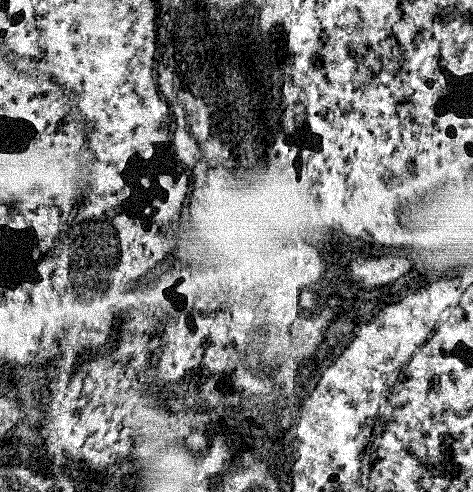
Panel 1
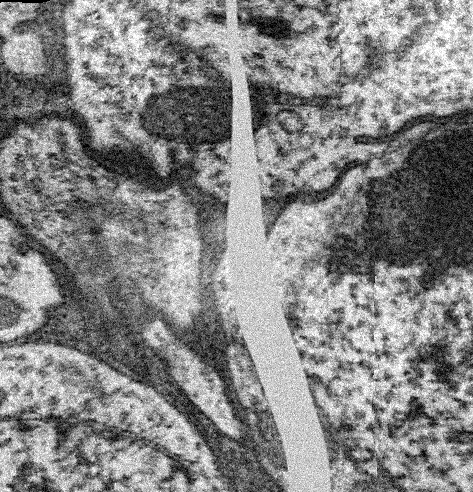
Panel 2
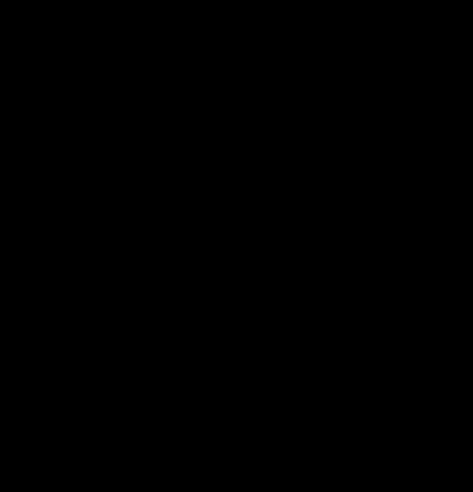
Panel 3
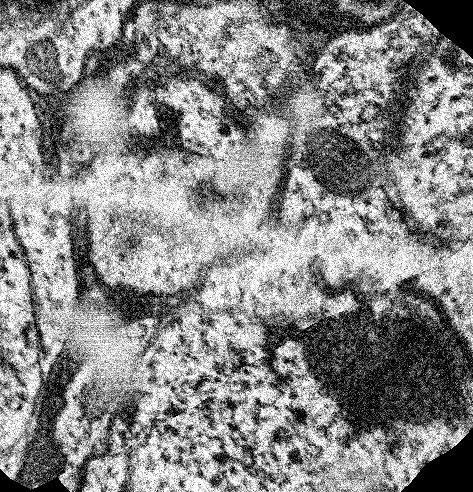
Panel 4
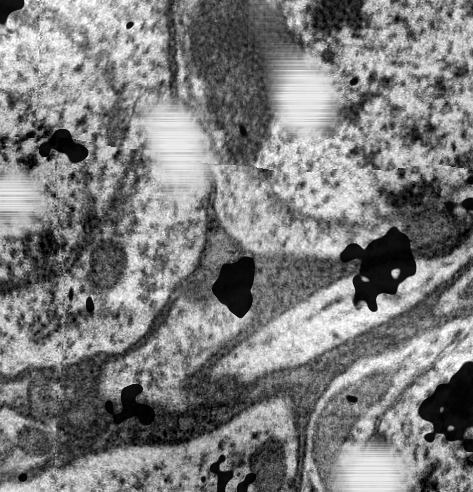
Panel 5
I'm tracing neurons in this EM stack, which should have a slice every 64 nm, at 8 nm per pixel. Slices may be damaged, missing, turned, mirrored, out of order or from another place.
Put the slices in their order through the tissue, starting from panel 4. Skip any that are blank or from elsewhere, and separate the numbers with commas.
4, 1, 2, 5

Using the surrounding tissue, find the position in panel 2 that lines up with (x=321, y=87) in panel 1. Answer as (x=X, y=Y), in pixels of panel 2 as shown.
(x=408, y=313)

